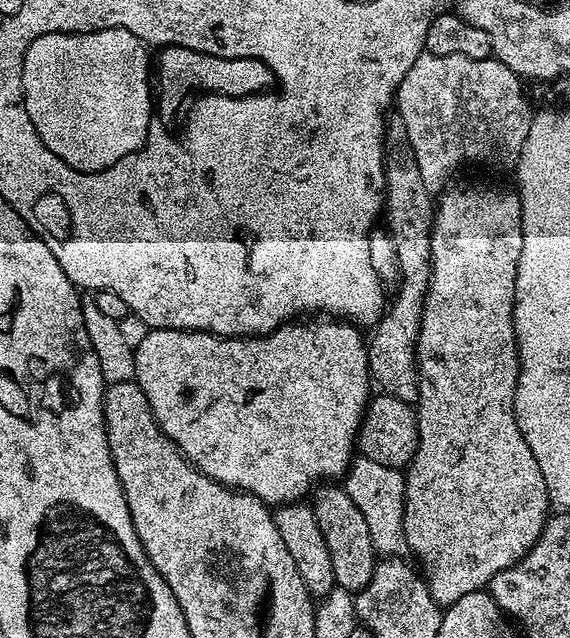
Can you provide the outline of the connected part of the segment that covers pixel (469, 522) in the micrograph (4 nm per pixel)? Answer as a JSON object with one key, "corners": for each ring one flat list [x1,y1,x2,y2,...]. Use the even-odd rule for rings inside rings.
{"corners":[[468,185,465,189,445,188,439,194,438,204,432,219,432,279,428,297,424,301,424,314,420,324,420,342,416,345,416,368,420,374,420,396,415,402,418,419,418,451,406,470,404,479,404,534,408,553,420,560,419,568,428,582,430,595,436,604,447,607,462,599,462,595,479,593,488,582,498,575,500,569,509,569,518,563,534,547,542,535,544,525,550,516,550,498,546,479,538,471,538,459,526,443,514,415,514,391,520,374,520,352,516,346,516,332,512,308,514,307,514,283,518,275,518,263,522,255,522,207,519,192,508,189,491,189,488,185]]}

